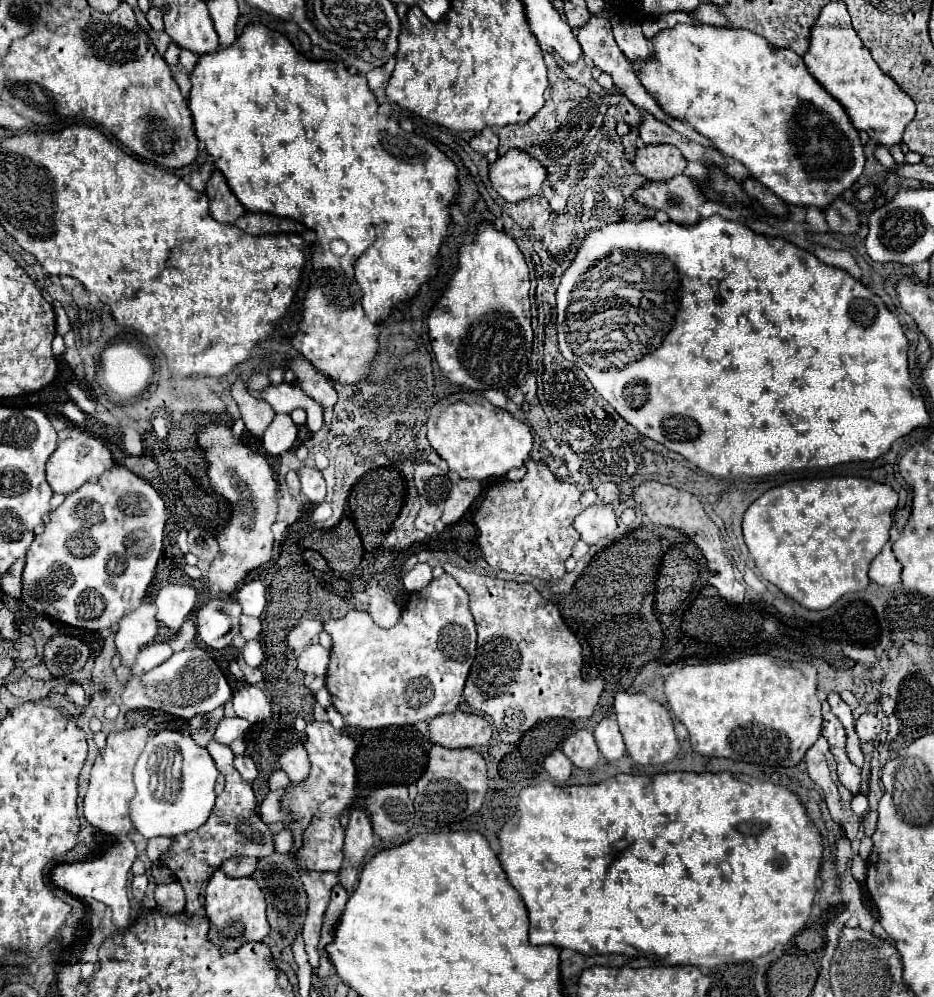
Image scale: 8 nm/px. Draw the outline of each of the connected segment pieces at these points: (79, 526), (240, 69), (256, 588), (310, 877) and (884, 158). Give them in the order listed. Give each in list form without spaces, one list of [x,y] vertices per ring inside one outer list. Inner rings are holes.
[[[114,465],[112,469],[108,469],[106,473],[102,473],[102,477],[96,481],[96,483],[86,483],[82,485],[78,491],[66,495],[64,503],[54,509],[50,513],[50,523],[46,523],[46,529],[42,535],[38,535],[28,553],[26,553],[26,565],[24,565],[24,575],[22,575],[22,581],[24,581],[24,591],[22,591],[22,605],[18,609],[24,609],[24,603],[28,607],[32,607],[32,611],[36,613],[46,613],[48,617],[52,617],[54,621],[62,621],[62,623],[68,623],[72,627],[84,627],[88,631],[98,631],[98,629],[106,629],[114,623],[118,623],[126,613],[134,611],[144,595],[146,595],[146,589],[154,577],[154,569],[156,569],[156,563],[162,555],[162,539],[164,539],[164,525],[166,525],[166,507],[164,507],[164,501],[162,497],[152,489],[150,483],[146,483],[144,479],[136,477],[132,471],[126,468],[124,465]],[[88,543],[92,543],[92,553],[90,551],[84,551],[82,547],[88,547]]]
[[[250,23],[234,45],[224,47],[216,53],[200,55],[190,75],[190,81],[192,81],[192,89],[190,89],[188,103],[192,109],[196,137],[206,145],[206,151],[214,157],[216,167],[224,173],[238,201],[248,211],[262,211],[262,213],[272,213],[278,217],[290,217],[318,233],[318,243],[312,251],[312,275],[310,275],[310,289],[304,299],[304,315],[302,315],[300,329],[296,337],[292,339],[292,345],[326,377],[338,379],[342,383],[360,381],[362,375],[368,373],[368,365],[376,357],[376,351],[378,351],[378,343],[374,341],[374,335],[378,333],[376,325],[388,319],[390,311],[398,304],[398,301],[412,299],[420,291],[420,285],[436,275],[440,241],[446,235],[446,227],[450,223],[448,205],[454,201],[458,193],[456,165],[444,153],[440,153],[432,143],[428,143],[426,139],[414,133],[410,133],[410,139],[404,141],[406,133],[400,129],[400,125],[390,117],[378,115],[376,97],[372,95],[364,75],[350,73],[340,63],[310,61],[302,53],[298,53],[284,35],[274,33],[262,25]]]
[[[258,579],[246,581],[242,585],[242,589],[238,589],[238,593],[234,593],[234,601],[240,603],[240,607],[246,615],[260,617],[260,613],[266,607],[266,591],[264,591],[262,581],[258,581]]]
[[[300,871],[302,875],[302,883],[304,889],[310,897],[310,905],[308,905],[308,915],[306,915],[306,925],[304,925],[304,943],[306,943],[306,953],[310,959],[310,967],[312,967],[312,979],[316,981],[316,973],[318,973],[318,961],[320,961],[320,953],[318,953],[318,933],[322,929],[322,917],[328,909],[330,903],[330,895],[334,885],[338,883],[338,871],[334,873],[310,873],[310,871]]]
[[[878,145],[876,147],[874,157],[876,157],[876,161],[878,161],[878,163],[882,163],[882,165],[884,165],[884,167],[888,167],[888,169],[892,169],[892,167],[896,165],[896,161],[892,159],[889,149],[883,145]]]

